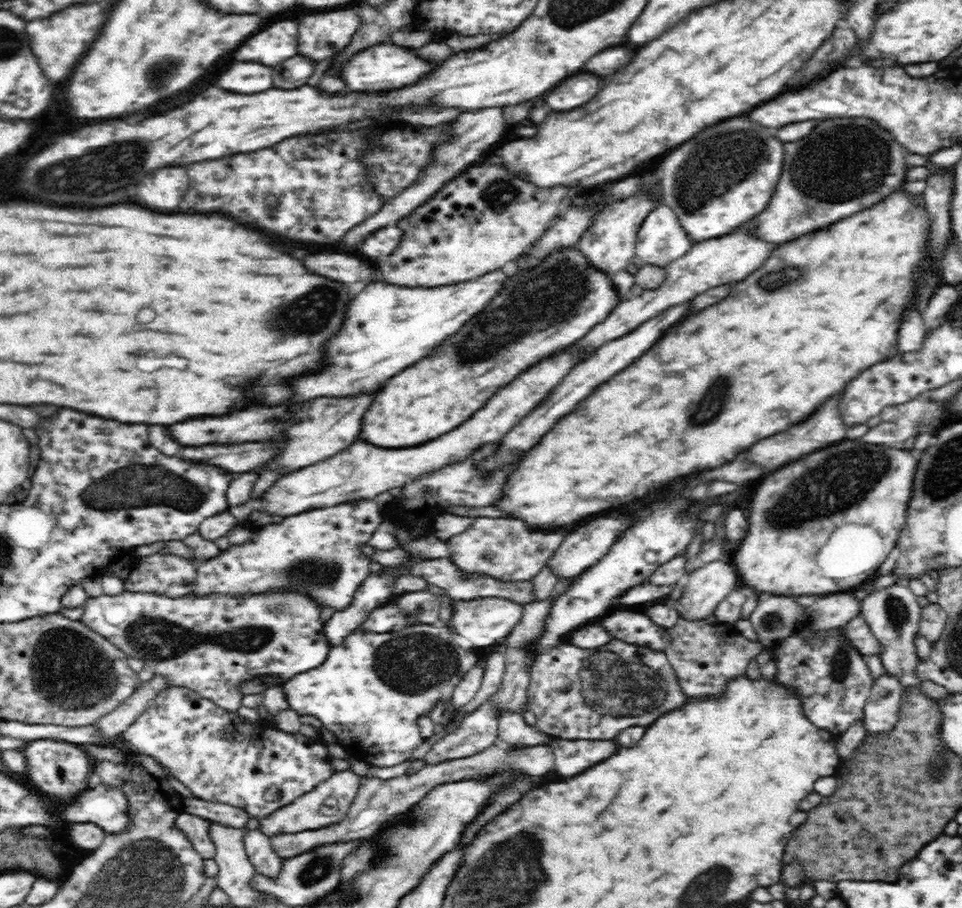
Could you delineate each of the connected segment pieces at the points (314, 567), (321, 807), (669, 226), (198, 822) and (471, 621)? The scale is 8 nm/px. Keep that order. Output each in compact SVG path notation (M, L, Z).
M356 497L330 508L320 508L312 512L304 512L290 519L284 519L280 524L269 521L261 522L254 527L258 538L244 546L230 546L222 551L220 558L199 560L197 562L197 579L194 591L207 593L208 591L263 591L264 589L277 589L290 587L298 591L308 591L318 601L327 607L327 611L343 609L355 593L358 585L364 582L370 562L365 559L364 544L374 531L384 521L385 513L380 506L368 497Z
M350 769L335 771L332 776L328 776L326 780L318 782L314 788L305 792L302 796L296 798L296 800L281 806L264 817L260 822L259 828L271 836L271 834L278 831L296 832L304 829L314 830L340 822L351 812L352 808L352 805L344 804L344 794L346 796L352 794L352 796L358 797L358 780L356 780L358 776L356 775Z
M657 203L637 232L634 252L640 264L666 266L690 245L674 211L667 204Z
M180 811L173 820L172 826L181 830L186 838L193 842L198 854L205 860L215 857L215 846L208 836L208 821L188 811Z
M484 597L478 600L470 599L467 602L470 604L460 604L462 608L454 612L456 616L452 620L452 628L471 641L474 646L498 646L512 634L526 614L525 604L507 598Z

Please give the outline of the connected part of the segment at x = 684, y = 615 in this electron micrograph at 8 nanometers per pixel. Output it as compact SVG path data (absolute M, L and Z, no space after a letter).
M729 561L697 565L682 582L684 590L680 598L670 604L674 604L682 620L704 622L714 614L718 604L739 587L736 582L738 578Z

